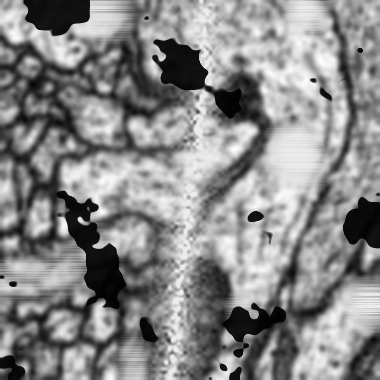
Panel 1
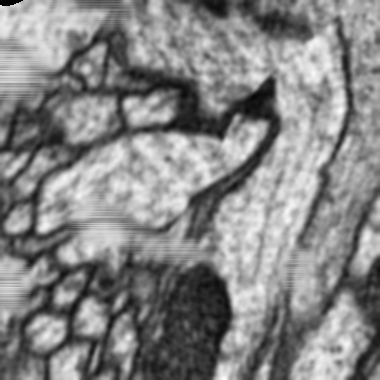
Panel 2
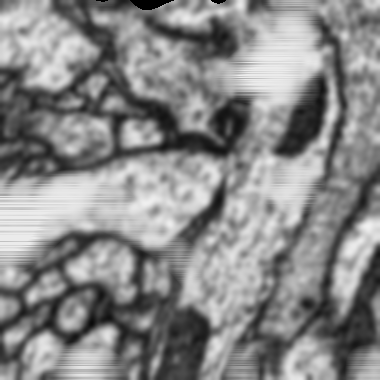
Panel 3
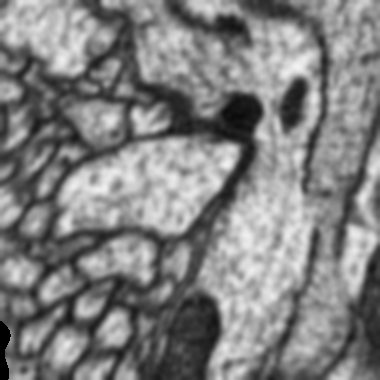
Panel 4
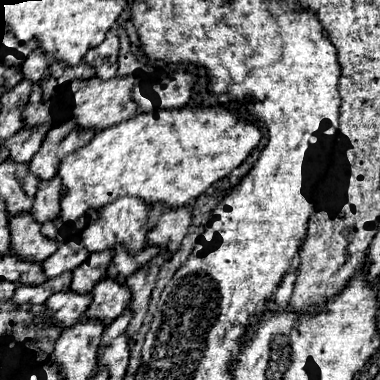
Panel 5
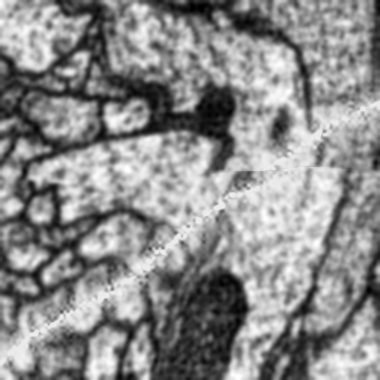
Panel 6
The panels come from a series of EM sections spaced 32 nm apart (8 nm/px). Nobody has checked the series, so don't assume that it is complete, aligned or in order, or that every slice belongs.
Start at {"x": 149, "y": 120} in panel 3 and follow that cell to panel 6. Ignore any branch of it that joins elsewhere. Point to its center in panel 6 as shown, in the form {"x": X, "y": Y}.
{"x": 121, "y": 119}

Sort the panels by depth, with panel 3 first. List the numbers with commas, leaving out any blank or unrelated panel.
3, 4, 6, 2, 1, 5

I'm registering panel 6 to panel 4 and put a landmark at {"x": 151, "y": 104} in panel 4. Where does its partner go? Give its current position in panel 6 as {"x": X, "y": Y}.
{"x": 125, "y": 103}

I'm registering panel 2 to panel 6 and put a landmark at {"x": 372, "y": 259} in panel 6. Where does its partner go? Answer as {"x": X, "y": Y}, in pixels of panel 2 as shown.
{"x": 343, "y": 259}

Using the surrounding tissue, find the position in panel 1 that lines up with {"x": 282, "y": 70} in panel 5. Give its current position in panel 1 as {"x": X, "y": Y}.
{"x": 275, "y": 47}

